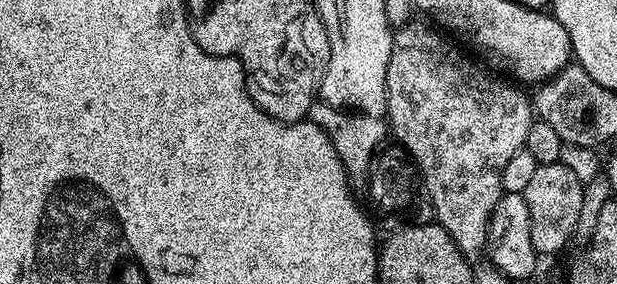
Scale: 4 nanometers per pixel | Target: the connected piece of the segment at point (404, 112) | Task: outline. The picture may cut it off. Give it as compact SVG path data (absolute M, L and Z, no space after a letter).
M409 21L395 28L392 37L390 65L386 69L386 121L370 114L331 106L321 99L312 103L306 117L330 137L348 175L349 186L354 189L367 184L370 165L382 145L386 124L389 123L396 134L395 142L410 156L419 178L420 175L424 178L424 187L428 190L428 199L436 214L433 215L435 222L448 230L464 258L472 261L479 251L481 254L485 250L492 210L498 205L504 191L502 171L510 157L525 146L534 120L534 107L529 96L527 99L515 82L485 69L471 54L463 55L454 44L443 39L444 35L439 30L431 31L426 24L416 22Z

